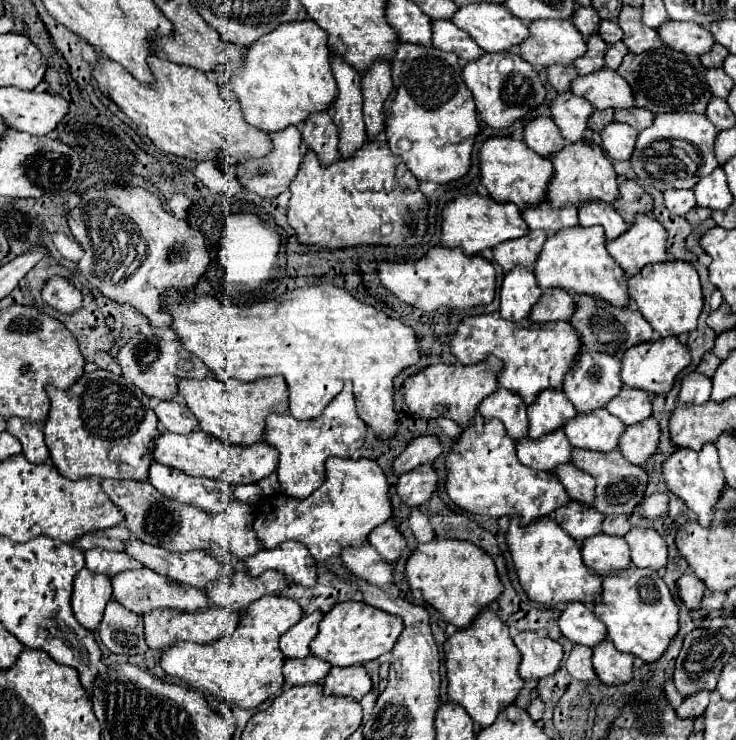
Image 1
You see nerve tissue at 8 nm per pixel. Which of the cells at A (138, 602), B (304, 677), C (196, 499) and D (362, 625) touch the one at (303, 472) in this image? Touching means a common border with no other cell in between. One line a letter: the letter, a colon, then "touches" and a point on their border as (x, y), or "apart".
A: apart
B: apart
C: apart
D: apart

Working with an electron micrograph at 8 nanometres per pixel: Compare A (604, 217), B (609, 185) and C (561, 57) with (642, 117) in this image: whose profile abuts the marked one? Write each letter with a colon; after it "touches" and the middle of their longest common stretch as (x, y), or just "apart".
A: apart
B: apart
C: apart

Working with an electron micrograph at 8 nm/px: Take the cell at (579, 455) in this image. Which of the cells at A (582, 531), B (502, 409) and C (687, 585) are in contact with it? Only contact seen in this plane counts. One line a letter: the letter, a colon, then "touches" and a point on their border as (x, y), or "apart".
A: touches (598, 510)
B: apart
C: apart

